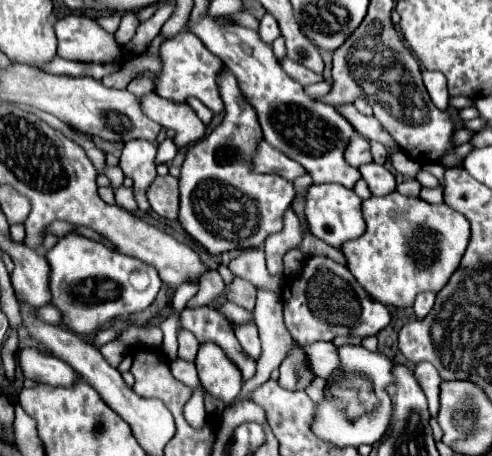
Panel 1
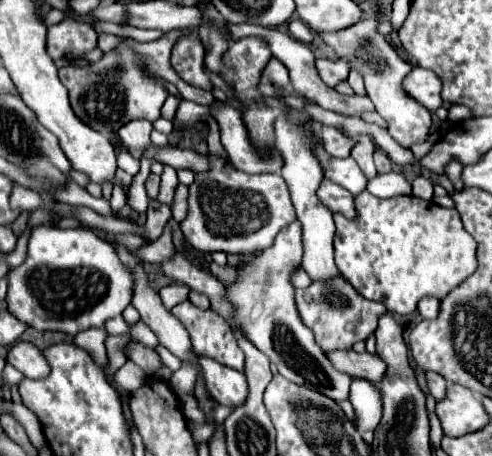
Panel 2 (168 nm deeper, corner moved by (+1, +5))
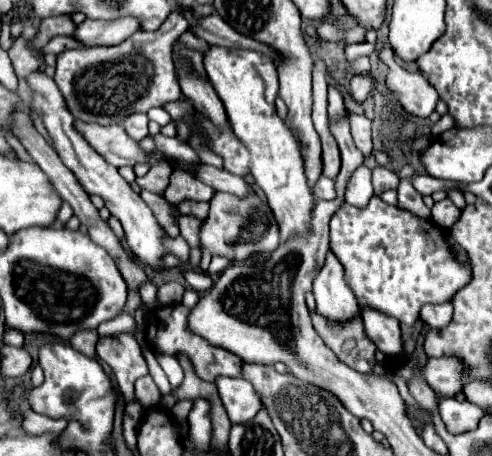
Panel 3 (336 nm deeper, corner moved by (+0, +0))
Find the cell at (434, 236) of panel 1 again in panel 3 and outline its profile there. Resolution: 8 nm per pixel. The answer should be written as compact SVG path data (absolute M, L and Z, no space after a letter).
M372 196L368 206L356 208L342 204L336 216L330 220L330 250L342 262L346 270L346 284L354 292L360 308L372 308L386 316L412 326L418 320L420 308L424 304L442 304L464 288L472 280L472 262L462 262L446 238L446 230L436 222L418 218L416 214L390 206L378 196Z

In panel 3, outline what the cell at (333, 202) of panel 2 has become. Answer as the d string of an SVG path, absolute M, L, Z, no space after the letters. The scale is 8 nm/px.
M320 176L316 186L314 186L314 196L320 200L334 200L336 198L336 188L334 188L334 180Z

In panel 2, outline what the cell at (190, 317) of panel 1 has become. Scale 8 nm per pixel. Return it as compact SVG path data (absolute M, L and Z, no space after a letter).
M183 301L175 305L171 313L187 327L189 337L193 341L195 355L211 357L225 367L243 371L245 355L237 347L237 339L231 327L219 313L211 309L203 311L195 307L191 301Z

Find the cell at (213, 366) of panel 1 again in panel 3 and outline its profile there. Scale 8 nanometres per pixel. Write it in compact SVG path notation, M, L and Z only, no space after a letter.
M218 376L216 386L220 398L224 400L224 408L230 416L230 422L248 422L262 408L260 396L256 394L254 386L244 378Z

